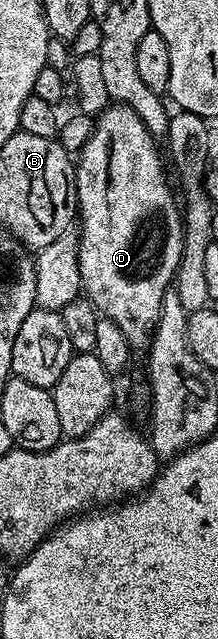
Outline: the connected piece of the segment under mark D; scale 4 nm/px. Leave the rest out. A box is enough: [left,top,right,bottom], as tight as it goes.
[74,103,182,351]

